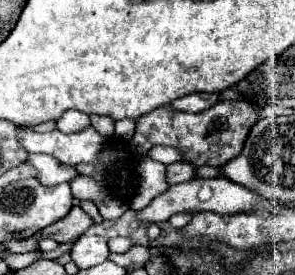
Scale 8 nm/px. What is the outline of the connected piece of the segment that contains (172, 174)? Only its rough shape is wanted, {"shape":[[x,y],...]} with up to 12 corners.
{"shape":[[187,161],[167,165],[171,185],[195,179],[197,167]]}

